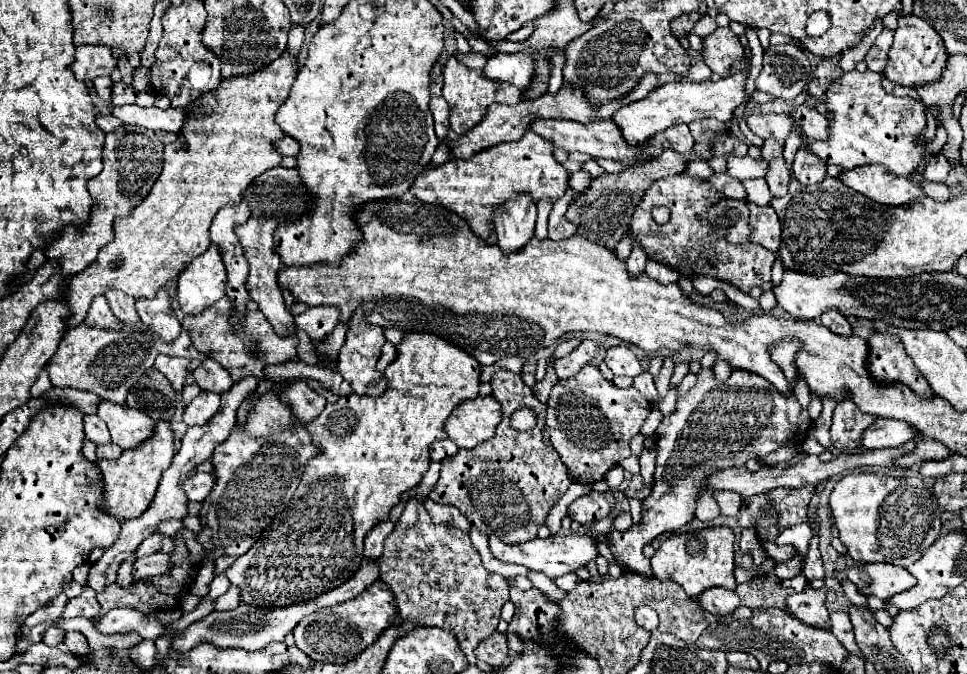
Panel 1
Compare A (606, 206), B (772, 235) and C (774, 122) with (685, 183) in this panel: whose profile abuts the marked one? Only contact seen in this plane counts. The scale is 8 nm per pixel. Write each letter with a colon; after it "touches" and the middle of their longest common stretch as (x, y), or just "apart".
A: touches (646, 191)
B: touches (763, 246)
C: apart

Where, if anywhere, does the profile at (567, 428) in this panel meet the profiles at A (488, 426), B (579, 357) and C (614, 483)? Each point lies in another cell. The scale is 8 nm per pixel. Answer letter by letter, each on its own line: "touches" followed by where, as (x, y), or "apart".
A: apart
B: touches (576, 373)
C: touches (610, 469)

